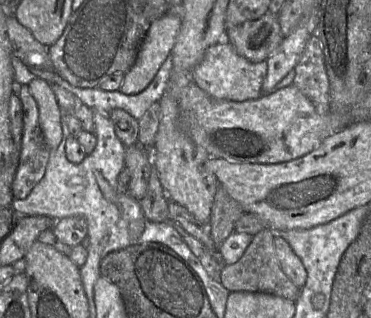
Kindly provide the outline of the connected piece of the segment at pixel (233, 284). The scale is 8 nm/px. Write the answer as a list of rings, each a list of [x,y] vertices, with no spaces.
[[[266,228],[254,235],[242,257],[236,263],[221,268],[220,283],[230,292],[262,292],[296,301],[301,289],[280,267],[274,247],[275,234],[275,231]]]

